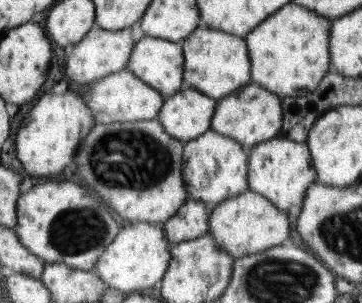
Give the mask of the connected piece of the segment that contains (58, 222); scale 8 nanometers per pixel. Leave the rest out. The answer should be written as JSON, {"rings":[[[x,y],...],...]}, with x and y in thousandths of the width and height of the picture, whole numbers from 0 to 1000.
{"rings":[[[191,597],[86,617],[80,637],[58,644],[47,710],[47,779],[91,842],[110,845],[130,875],[177,868],[196,884],[260,888],[276,842],[307,809],[329,762],[301,683],[240,644],[229,611],[218,617]]]}

